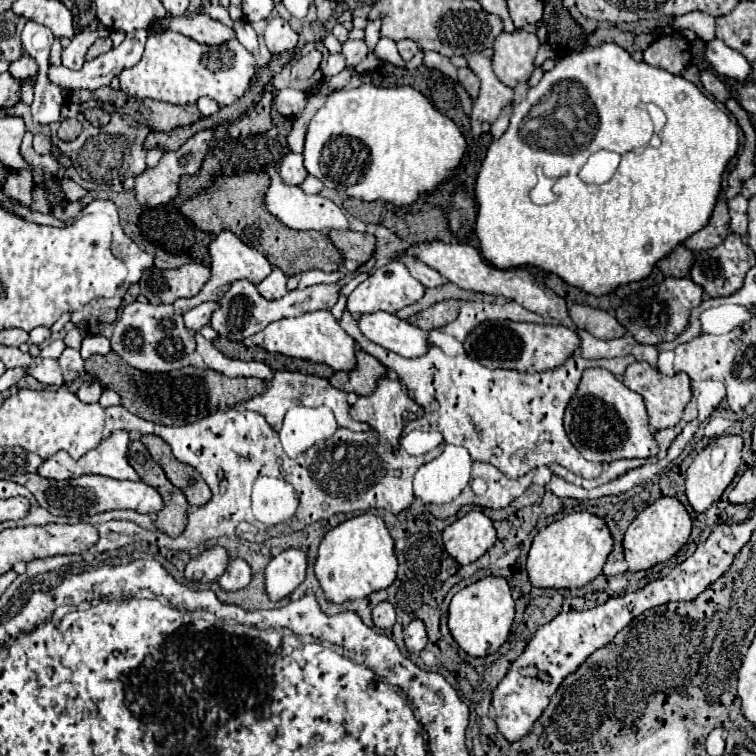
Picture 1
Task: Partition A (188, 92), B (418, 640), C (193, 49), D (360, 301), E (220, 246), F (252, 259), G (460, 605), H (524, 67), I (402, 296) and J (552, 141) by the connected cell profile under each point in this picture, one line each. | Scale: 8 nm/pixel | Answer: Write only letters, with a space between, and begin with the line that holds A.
A C
B
D I
E F
G
H
J

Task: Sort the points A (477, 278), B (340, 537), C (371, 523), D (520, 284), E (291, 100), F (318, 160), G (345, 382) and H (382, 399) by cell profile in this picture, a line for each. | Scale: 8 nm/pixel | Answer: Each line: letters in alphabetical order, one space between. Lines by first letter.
A D
B C
E
F
G
H

